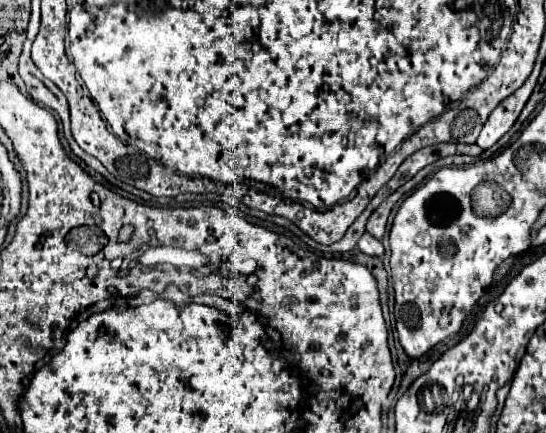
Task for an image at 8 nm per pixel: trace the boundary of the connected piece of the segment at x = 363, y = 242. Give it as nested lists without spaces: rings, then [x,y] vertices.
[[[364,233],[358,241],[358,249],[366,255],[372,255],[372,257],[382,257],[384,255],[384,247],[378,239],[374,239],[370,233]]]

